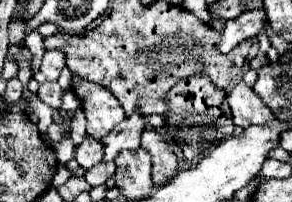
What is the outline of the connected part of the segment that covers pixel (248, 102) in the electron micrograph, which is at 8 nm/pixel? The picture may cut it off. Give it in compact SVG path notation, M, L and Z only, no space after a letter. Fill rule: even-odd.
M235 84L227 94L227 104L233 112L233 122L239 128L249 128L251 124L267 124L275 120L273 112L261 104L259 96L245 84Z

